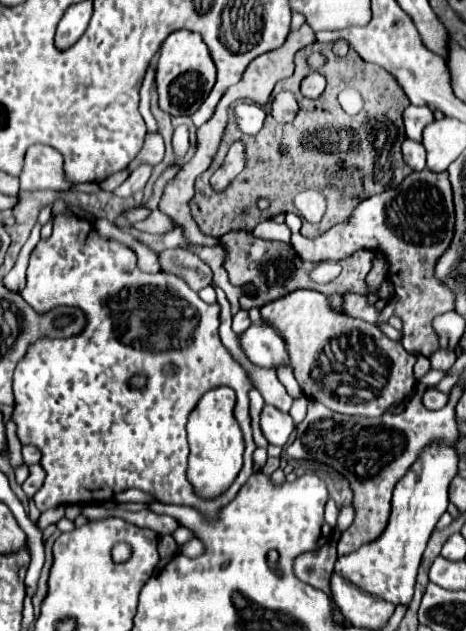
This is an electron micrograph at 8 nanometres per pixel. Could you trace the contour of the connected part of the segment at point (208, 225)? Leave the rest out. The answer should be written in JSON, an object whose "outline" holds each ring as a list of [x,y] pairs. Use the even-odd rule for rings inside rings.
{"outline":[[[311,43],[305,49],[297,51],[295,73],[279,81],[273,91],[273,95],[279,93],[281,89],[297,93],[301,111],[295,117],[295,121],[283,125],[277,123],[271,115],[267,115],[263,129],[253,137],[245,137],[243,133],[239,133],[239,129],[233,123],[229,123],[229,129],[221,141],[213,165],[195,179],[195,197],[191,201],[191,211],[195,223],[205,235],[221,237],[233,229],[253,231],[257,223],[269,217],[269,211],[257,209],[259,197],[271,199],[269,209],[271,217],[275,217],[279,213],[295,211],[293,197],[299,191],[313,187],[323,191],[327,199],[325,217],[315,225],[305,223],[305,237],[317,237],[325,233],[329,227],[347,221],[357,203],[377,193],[383,193],[393,185],[397,187],[411,173],[401,155],[401,143],[405,139],[401,113],[409,105],[405,91],[401,91],[401,85],[393,79],[393,75],[389,75],[383,67],[363,61],[357,55],[357,51],[349,49],[345,57],[337,57],[331,51],[331,47],[333,47],[331,43],[323,45]],[[311,53],[323,53],[327,57],[327,63],[317,69],[317,73],[321,73],[327,79],[327,87],[317,99],[307,99],[299,91],[301,79],[315,71],[307,63]],[[359,63],[361,63],[361,73],[359,73]],[[345,87],[355,87],[357,91],[361,91],[365,99],[363,111],[355,117],[347,115],[337,103],[337,95]],[[235,139],[243,139],[247,143],[247,165],[241,171],[241,175],[227,187],[225,193],[215,193],[209,187],[209,177],[223,165],[223,159]],[[281,147],[287,147],[289,153],[281,155]]]}

